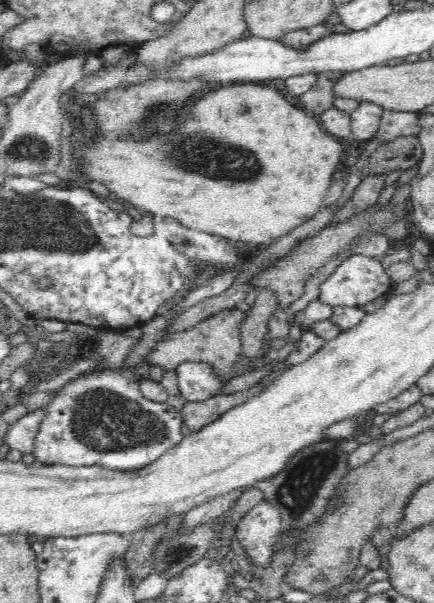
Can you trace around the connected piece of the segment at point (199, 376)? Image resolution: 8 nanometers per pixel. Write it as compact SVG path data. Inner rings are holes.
M182 362L175 373L182 396L190 402L202 402L222 395L226 383L218 379L208 363Z

